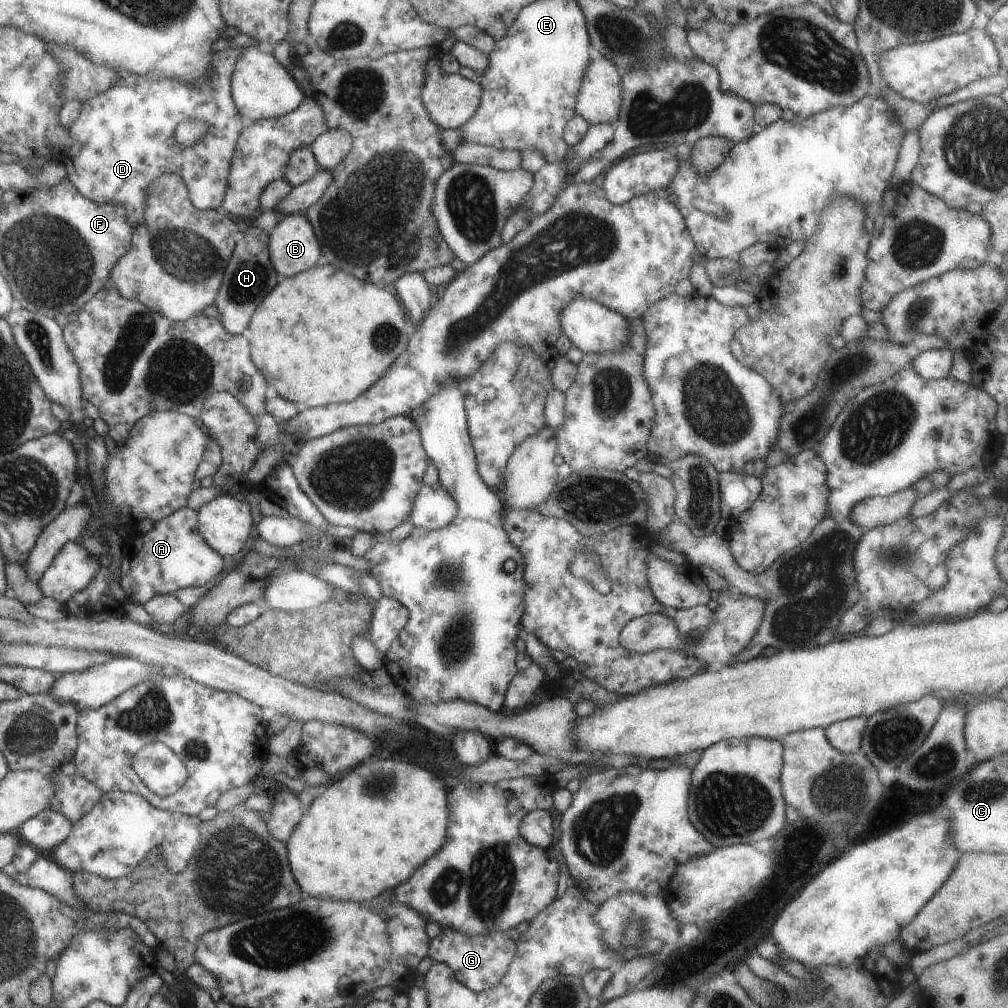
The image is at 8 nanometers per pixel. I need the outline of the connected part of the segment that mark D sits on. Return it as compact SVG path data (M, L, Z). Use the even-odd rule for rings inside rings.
M228 48L215 51L207 70L195 78L193 82L181 82L175 78L159 78L151 80L147 76L135 76L126 74L121 80L107 90L91 96L81 106L79 116L68 126L71 136L71 146L65 155L61 155L59 161L66 167L67 180L72 187L87 198L103 204L113 202L121 204L125 208L127 222L134 227L141 222L143 212L143 192L145 188L161 175L175 174L185 183L188 199L192 205L199 210L218 209L221 199L227 190L226 176L235 150L235 143L239 129L241 128L241 117L229 94L229 79L233 62L237 58L239 48ZM185 118L205 119L209 124L207 134L197 140L195 144L187 148L179 148L173 140L173 128L185 120Z

